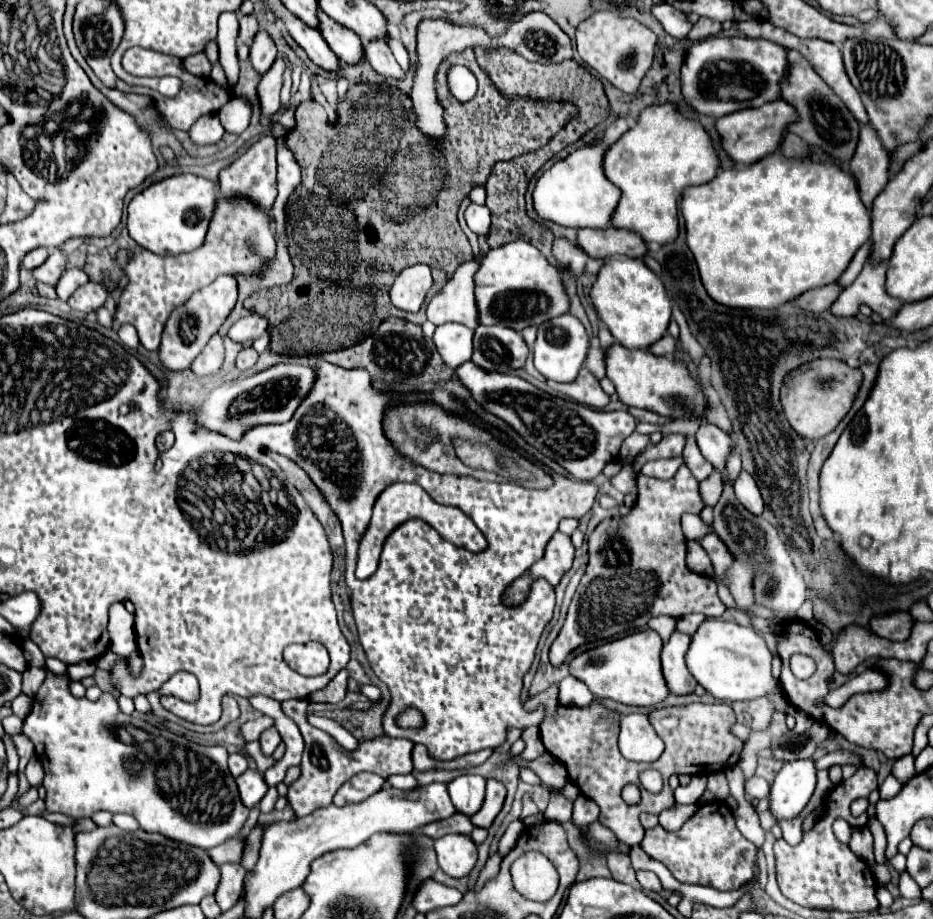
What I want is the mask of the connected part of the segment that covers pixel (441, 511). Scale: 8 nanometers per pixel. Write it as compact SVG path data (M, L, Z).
M391 484L387 490L381 492L381 496L377 498L375 506L373 506L373 518L371 518L371 524L367 528L367 532L363 534L361 538L361 544L359 544L359 562L357 562L357 570L355 570L355 576L357 578L369 578L375 570L377 570L377 564L379 564L379 554L381 554L381 548L383 548L383 542L387 540L387 536L397 528L401 526L403 522L411 520L411 518L417 518L417 520L423 520L427 524L431 524L445 540L453 542L455 546L461 546L461 548L467 548L469 552L481 552L487 548L487 540L481 532L477 532L477 526L473 524L473 520L461 512L459 508L453 508L453 506L441 506L441 504L435 504L427 492L417 486L417 484Z

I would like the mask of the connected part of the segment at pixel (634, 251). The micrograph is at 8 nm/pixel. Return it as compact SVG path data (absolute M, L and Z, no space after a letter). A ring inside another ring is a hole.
M581 228L577 234L579 246L591 258L607 258L613 254L623 254L631 258L641 258L647 254L647 244L643 250L643 238L637 232L621 228Z

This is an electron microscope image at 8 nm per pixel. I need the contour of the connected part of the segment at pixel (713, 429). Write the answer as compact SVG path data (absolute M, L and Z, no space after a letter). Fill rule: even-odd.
M701 424L697 434L697 446L701 450L701 454L717 468L717 470L725 470L727 458L731 454L731 448L735 446L733 440L729 438L729 434L725 434L721 428L717 428L715 424Z

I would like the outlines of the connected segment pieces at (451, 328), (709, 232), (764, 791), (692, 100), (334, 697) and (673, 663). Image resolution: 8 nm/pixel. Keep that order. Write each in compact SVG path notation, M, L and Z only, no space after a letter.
M441 324L433 334L433 342L441 352L447 366L457 368L463 362L471 360L473 354L473 330L461 324Z
M779 152L743 172L723 170L711 182L689 186L683 192L687 246L695 256L707 294L731 308L779 308L807 290L835 282L849 266L853 254L871 236L871 216L859 198L853 176L833 162L785 160Z
M751 776L747 782L745 782L745 792L755 798L755 800L761 800L763 796L769 794L769 784L767 780L759 778L759 776Z
M713 36L695 42L681 68L683 96L701 114L721 118L745 108L757 108L781 98L779 82L787 72L787 48L747 36Z
M343 668L335 680L331 680L325 690L317 690L313 692L313 696L309 696L313 702L331 702L337 704L345 698L347 694L347 680L349 680L349 672Z
M677 630L671 634L669 642L663 644L663 652L661 652L663 674L673 694L691 694L693 688L697 686L697 680L693 678L693 674L687 670L685 664L685 654L689 650L689 644L691 644L691 636L681 634Z

